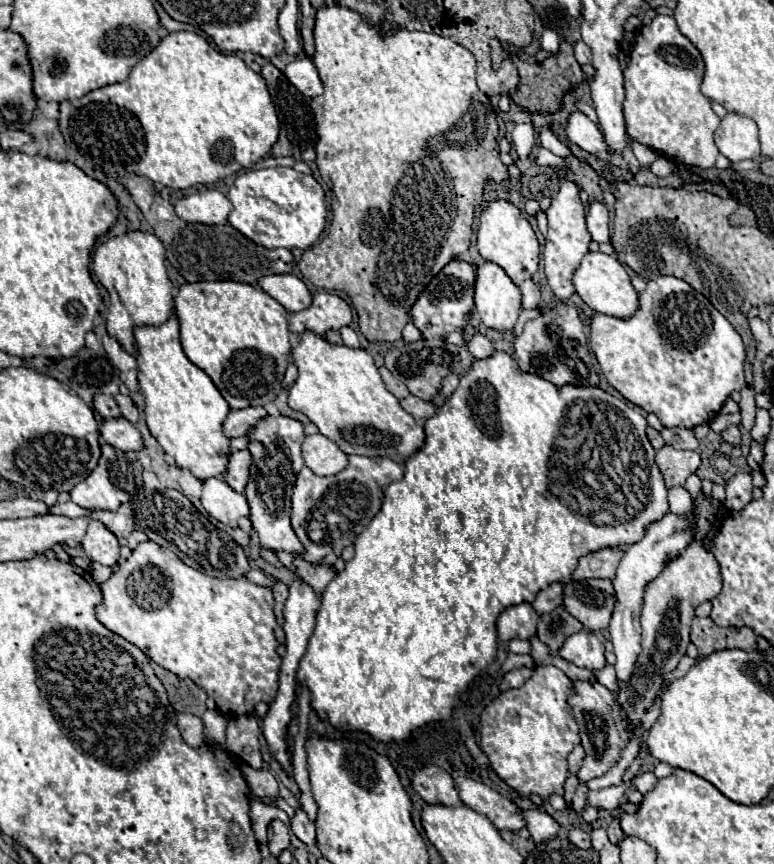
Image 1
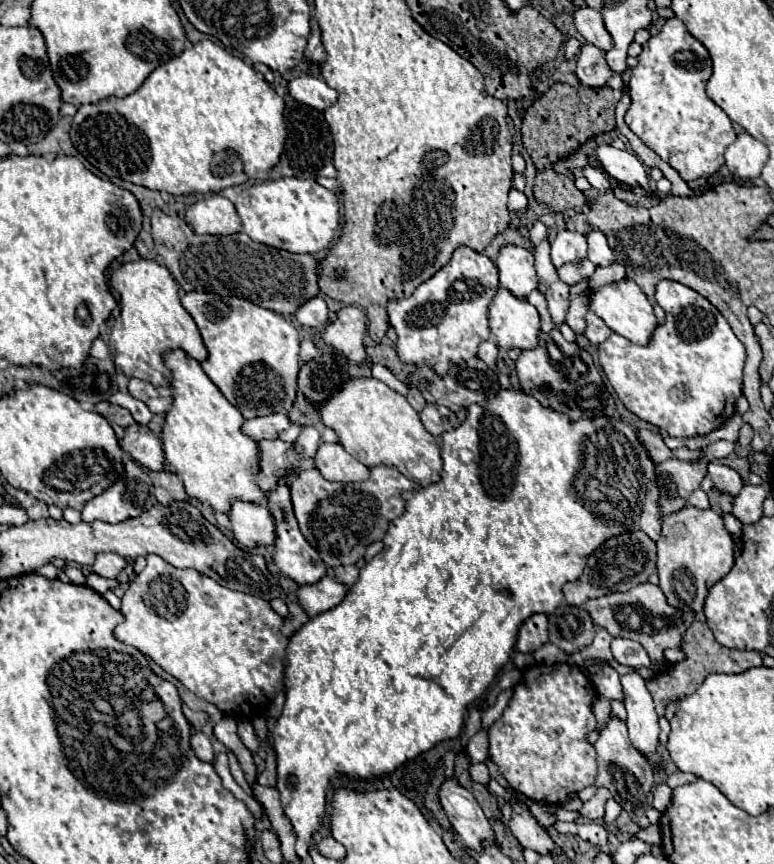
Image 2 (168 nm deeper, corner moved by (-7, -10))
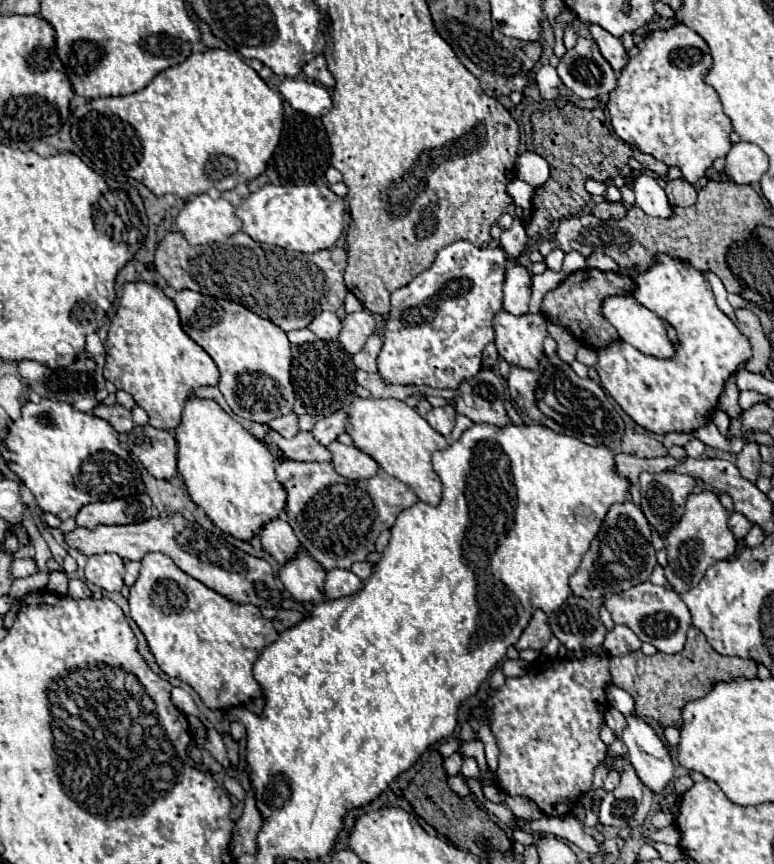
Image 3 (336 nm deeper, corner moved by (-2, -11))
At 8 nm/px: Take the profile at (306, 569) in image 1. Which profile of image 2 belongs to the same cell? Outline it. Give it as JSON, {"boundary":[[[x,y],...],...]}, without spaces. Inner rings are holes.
{"boundary":[[[337,566],[337,568],[333,568],[333,578],[337,582],[347,584],[347,586],[355,584],[357,582],[357,576],[359,576],[359,570],[355,566]]]}

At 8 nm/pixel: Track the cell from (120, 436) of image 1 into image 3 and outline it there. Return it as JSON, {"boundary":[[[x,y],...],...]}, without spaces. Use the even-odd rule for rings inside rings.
{"boundary":[[[152,425],[134,427],[128,435],[128,447],[156,479],[170,481],[178,475],[178,445],[174,433]]]}

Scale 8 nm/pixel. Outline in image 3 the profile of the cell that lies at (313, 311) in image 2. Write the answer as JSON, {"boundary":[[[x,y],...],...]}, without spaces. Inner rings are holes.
{"boundary":[[[324,311],[320,313],[308,327],[318,339],[326,339],[326,341],[334,341],[338,339],[340,335],[340,329],[342,329],[342,319],[336,315],[336,313],[330,313],[330,311]]]}

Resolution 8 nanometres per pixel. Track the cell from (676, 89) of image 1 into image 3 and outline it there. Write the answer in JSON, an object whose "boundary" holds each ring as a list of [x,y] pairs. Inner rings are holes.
{"boundary":[[[676,23],[666,31],[654,31],[650,39],[644,39],[640,45],[640,53],[630,59],[624,71],[618,77],[618,87],[608,95],[608,113],[610,123],[620,139],[628,145],[640,149],[642,153],[654,155],[664,161],[668,167],[676,165],[682,169],[682,177],[688,183],[698,181],[708,167],[712,167],[714,159],[726,157],[730,151],[730,119],[722,111],[722,103],[718,93],[704,83],[704,75],[712,67],[712,57],[706,41],[692,31],[690,27]]]}

